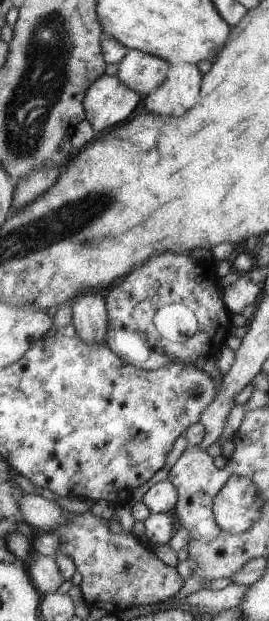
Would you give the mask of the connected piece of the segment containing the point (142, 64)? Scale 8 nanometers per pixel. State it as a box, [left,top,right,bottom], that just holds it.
[115,49,170,95]

